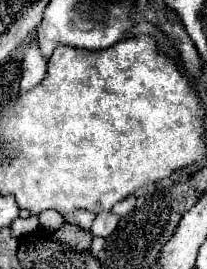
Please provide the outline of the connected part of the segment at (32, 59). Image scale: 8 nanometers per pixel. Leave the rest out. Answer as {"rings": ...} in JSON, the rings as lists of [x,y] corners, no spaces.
{"rings":[[[32,39],[26,45],[24,59],[22,59],[20,91],[26,91],[26,89],[32,89],[34,85],[38,85],[44,79],[44,75],[46,75],[46,65],[48,65],[48,59],[42,55],[42,51],[38,47],[38,41]]]}

